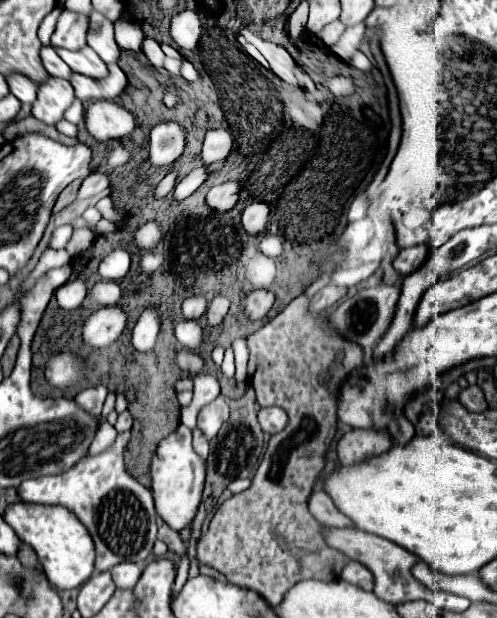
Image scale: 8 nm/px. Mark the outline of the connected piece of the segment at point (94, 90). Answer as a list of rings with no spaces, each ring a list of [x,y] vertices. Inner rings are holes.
[[[107,64],[109,74],[105,78],[87,78],[83,74],[71,74],[71,86],[75,88],[75,96],[79,100],[117,100],[125,86],[127,78],[123,70],[115,64]]]

